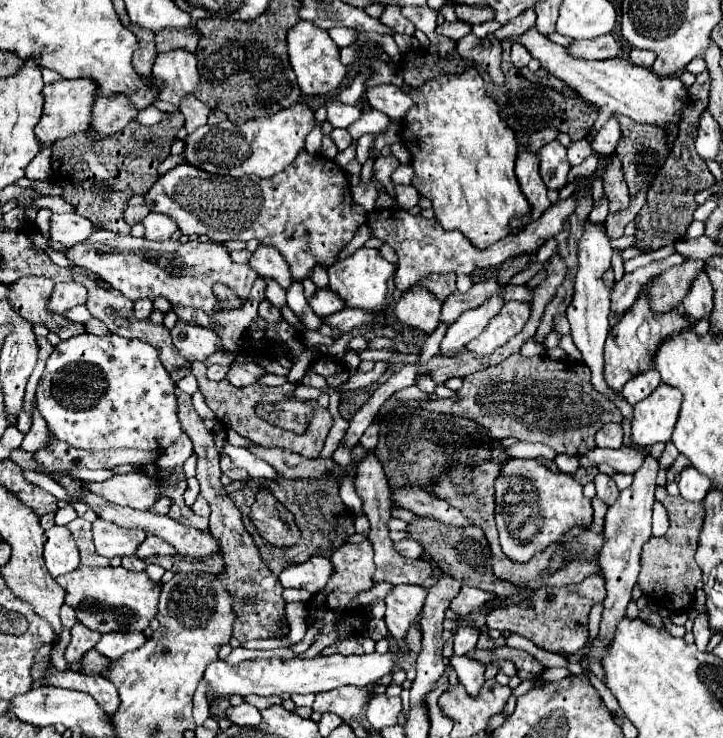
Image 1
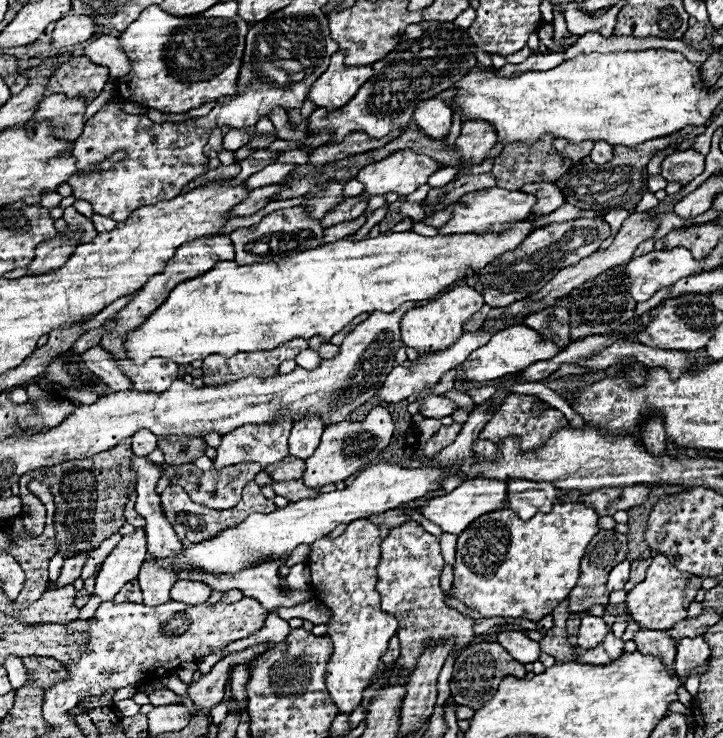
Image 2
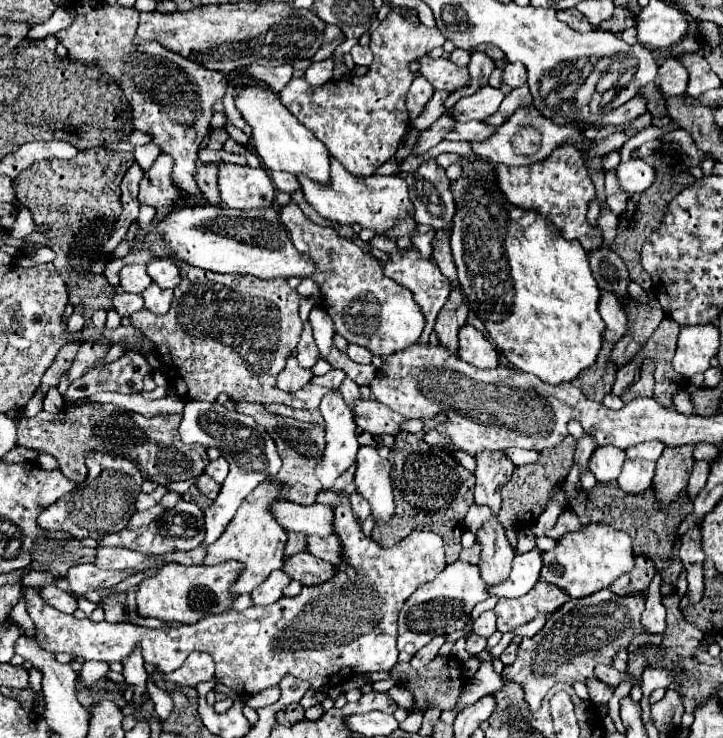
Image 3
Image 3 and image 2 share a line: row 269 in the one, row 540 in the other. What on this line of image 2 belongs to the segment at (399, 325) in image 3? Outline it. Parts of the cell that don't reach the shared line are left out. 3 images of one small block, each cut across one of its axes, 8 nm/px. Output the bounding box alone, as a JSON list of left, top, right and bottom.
[306,520,396,714]

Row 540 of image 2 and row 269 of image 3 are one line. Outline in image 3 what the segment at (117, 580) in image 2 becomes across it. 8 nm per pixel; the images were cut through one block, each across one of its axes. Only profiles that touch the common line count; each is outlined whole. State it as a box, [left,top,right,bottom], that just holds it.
[120,264,152,294]

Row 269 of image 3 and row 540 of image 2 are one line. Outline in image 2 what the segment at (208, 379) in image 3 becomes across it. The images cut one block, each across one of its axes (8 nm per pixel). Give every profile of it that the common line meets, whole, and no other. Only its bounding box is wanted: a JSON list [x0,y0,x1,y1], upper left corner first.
[160,482,274,544]

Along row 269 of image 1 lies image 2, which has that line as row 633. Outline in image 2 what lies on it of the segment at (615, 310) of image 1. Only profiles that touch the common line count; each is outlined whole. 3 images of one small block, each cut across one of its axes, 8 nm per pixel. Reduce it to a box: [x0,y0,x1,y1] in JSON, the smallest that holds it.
[634,630,676,668]

